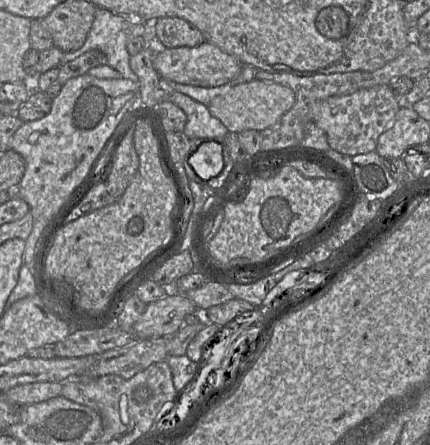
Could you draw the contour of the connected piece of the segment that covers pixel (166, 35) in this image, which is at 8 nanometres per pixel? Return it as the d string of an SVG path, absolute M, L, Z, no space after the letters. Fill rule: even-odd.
M178 17L157 19L155 29L159 40L166 48L196 47L206 41L196 26Z

